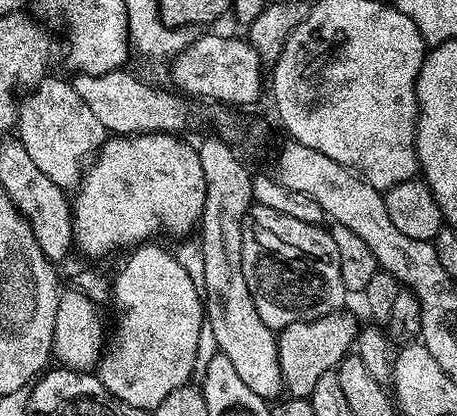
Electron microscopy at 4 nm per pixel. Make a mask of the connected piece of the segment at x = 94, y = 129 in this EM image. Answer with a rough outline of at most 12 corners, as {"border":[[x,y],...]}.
{"border":[[67,79],[19,101],[18,139],[76,190],[106,133]]}

